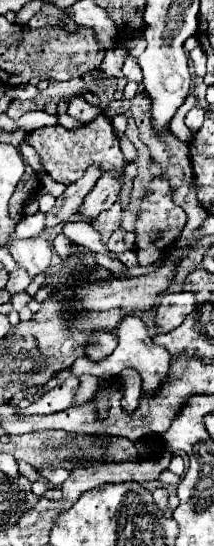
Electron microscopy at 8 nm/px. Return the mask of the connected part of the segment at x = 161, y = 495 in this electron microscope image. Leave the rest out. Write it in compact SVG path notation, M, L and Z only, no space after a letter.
M157 488L155 492L153 492L153 498L155 498L155 504L157 504L157 508L163 512L163 516L171 516L171 512L167 510L167 498L169 498L169 494L167 494L167 490L165 488Z

